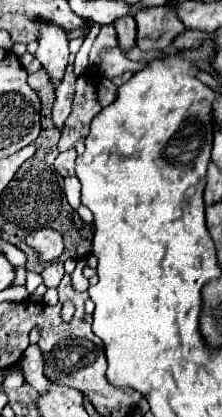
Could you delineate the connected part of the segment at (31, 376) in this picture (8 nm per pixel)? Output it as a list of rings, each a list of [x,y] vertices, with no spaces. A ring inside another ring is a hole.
[[[36,344],[26,348],[26,352],[20,358],[20,366],[22,366],[26,382],[32,384],[40,394],[46,394],[48,386],[50,386],[50,380],[42,372],[42,352]]]

